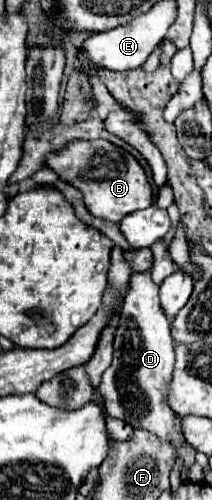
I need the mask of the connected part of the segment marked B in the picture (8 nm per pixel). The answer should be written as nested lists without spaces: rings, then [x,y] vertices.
[[[71,140],[61,150],[49,152],[45,156],[45,166],[83,194],[85,208],[95,218],[119,222],[123,216],[153,204],[153,188],[145,170],[129,152],[107,140]]]

